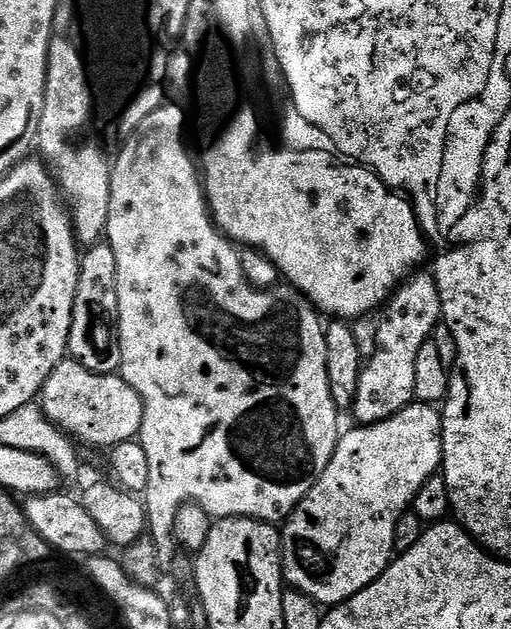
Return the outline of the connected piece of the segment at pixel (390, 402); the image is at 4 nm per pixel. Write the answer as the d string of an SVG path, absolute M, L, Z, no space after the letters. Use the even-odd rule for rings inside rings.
M415 272L398 287L390 296L389 302L381 307L380 315L377 319L378 331L376 332L376 348L372 356L365 359L360 380L356 384L356 396L352 407L354 422L359 426L371 426L377 422L388 420L388 416L396 416L411 402L415 401L414 389L416 388L416 356L420 353L420 348L424 348L426 342L431 341L434 330L443 321L442 301L438 285L433 273Z

